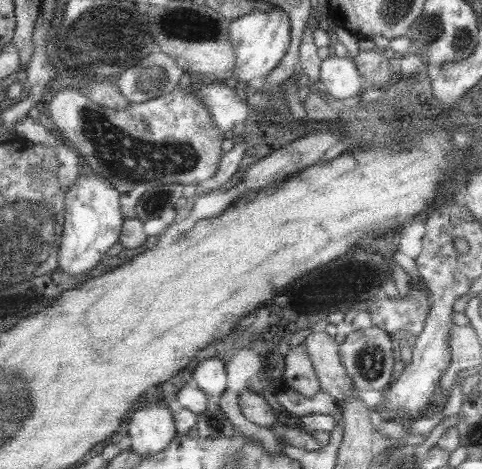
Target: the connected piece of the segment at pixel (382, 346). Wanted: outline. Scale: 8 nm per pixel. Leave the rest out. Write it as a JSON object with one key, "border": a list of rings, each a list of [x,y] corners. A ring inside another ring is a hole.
{"border":[[[371,326],[369,329],[354,330],[344,336],[344,341],[338,345],[338,356],[346,375],[357,390],[376,390],[382,392],[387,388],[392,366],[389,341],[391,340],[384,331]]]}

